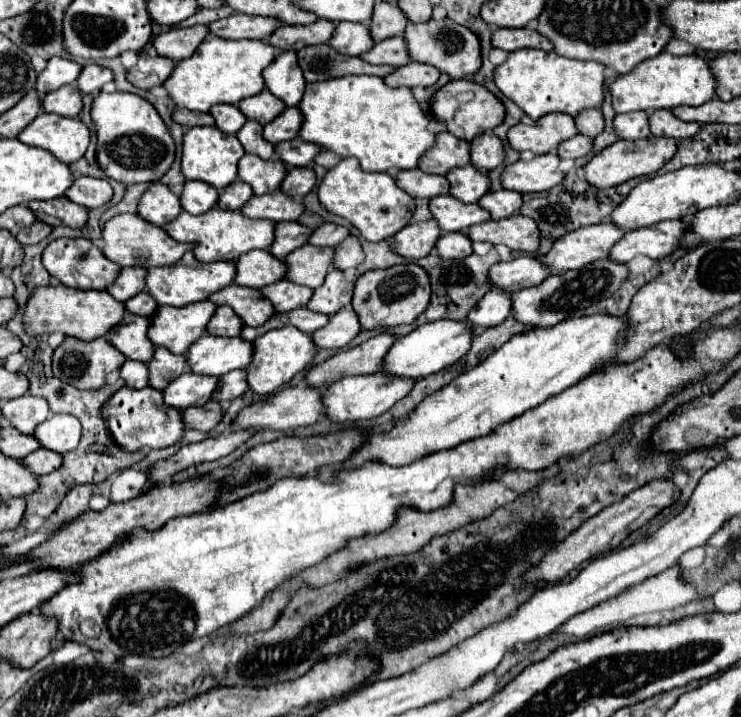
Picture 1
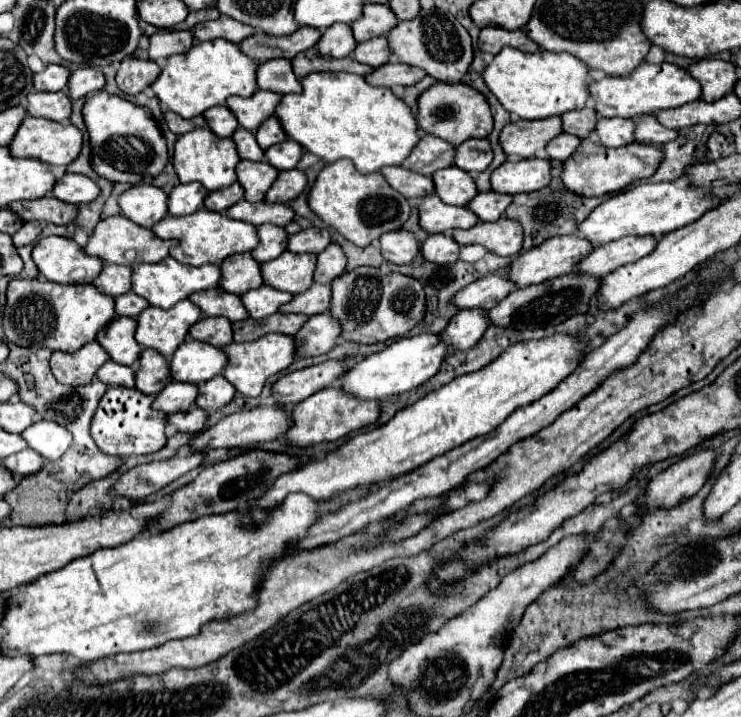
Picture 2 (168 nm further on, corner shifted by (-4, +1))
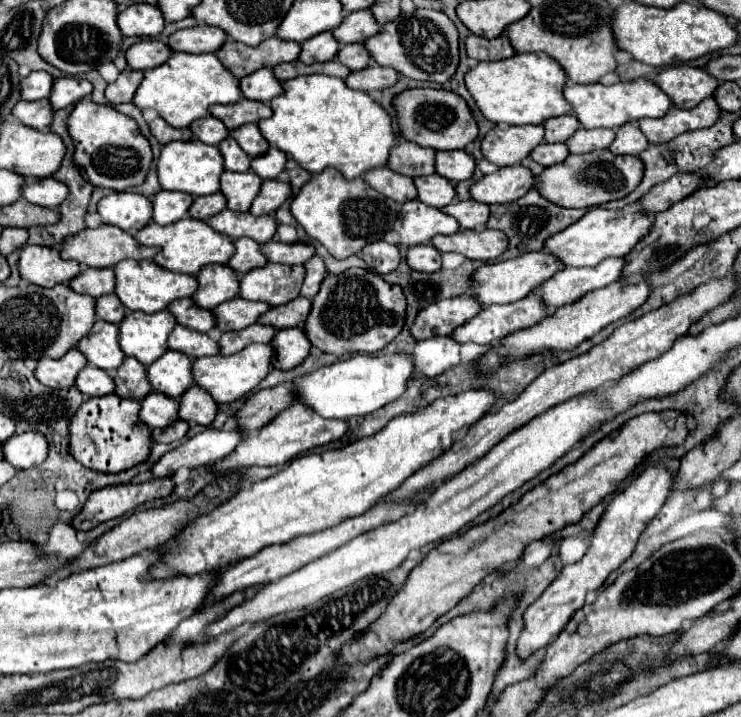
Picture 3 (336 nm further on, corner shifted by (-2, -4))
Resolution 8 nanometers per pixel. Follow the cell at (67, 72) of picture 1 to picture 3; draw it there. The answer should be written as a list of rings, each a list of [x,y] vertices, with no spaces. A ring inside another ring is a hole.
[[[31,72],[21,80],[21,100],[43,100],[49,98],[53,86],[53,78],[47,72]]]

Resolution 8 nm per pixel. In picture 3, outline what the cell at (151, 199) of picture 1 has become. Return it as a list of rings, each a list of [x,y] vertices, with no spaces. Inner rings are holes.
[[[111,192],[99,200],[97,212],[103,222],[117,226],[131,236],[135,236],[135,232],[141,230],[153,214],[149,198],[135,192]]]

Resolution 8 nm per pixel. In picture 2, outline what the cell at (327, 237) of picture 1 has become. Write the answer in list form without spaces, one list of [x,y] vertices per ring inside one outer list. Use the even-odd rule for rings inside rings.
[[[303,229],[289,237],[287,249],[293,253],[321,253],[331,243],[329,229]]]

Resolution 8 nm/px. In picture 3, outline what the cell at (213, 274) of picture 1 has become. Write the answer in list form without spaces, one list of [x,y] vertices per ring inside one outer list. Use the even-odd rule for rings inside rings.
[[[121,260],[115,264],[115,294],[127,310],[141,310],[147,314],[165,310],[173,300],[187,298],[197,290],[195,276],[167,272],[151,260]]]

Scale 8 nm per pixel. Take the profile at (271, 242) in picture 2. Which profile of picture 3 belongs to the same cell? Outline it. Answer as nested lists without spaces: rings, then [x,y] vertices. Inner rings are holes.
[[[239,238],[233,242],[235,244],[235,252],[231,256],[231,260],[227,262],[227,266],[231,270],[235,270],[237,274],[245,274],[253,268],[261,268],[267,264],[267,260],[263,258],[259,244],[253,242],[251,238]]]

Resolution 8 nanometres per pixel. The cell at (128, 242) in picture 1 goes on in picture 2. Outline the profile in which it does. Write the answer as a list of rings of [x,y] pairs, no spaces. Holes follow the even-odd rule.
[[[115,215],[115,217],[107,217],[101,219],[89,239],[89,243],[85,245],[85,253],[101,257],[107,263],[115,263],[115,265],[127,265],[127,267],[137,267],[141,263],[161,263],[163,259],[169,257],[169,247],[177,245],[177,240],[159,239],[157,235],[153,235],[151,229],[145,229],[141,225],[135,225],[133,221],[129,221],[123,215]]]

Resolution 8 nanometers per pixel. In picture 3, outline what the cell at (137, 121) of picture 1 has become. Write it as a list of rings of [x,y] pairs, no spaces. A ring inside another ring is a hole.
[[[85,98],[75,104],[71,118],[67,120],[67,130],[75,144],[75,166],[81,168],[83,178],[89,184],[111,184],[101,188],[127,190],[139,186],[145,180],[153,154],[147,138],[141,136],[133,118],[117,112],[111,106],[101,106]]]

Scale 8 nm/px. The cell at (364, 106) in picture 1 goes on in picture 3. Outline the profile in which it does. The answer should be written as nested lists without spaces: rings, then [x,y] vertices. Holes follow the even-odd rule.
[[[299,76],[285,80],[281,86],[283,94],[269,102],[273,116],[257,126],[271,146],[275,144],[303,170],[319,174],[325,168],[335,168],[351,180],[387,164],[397,136],[391,128],[391,116],[369,94],[351,90],[343,80],[331,76]]]

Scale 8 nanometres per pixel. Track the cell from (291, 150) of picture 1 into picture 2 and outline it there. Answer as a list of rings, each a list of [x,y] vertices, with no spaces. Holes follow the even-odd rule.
[[[291,139],[285,141],[285,143],[277,143],[277,145],[273,145],[273,147],[269,147],[265,151],[267,161],[275,169],[279,169],[279,171],[295,169],[297,163],[299,163],[299,159],[301,159],[301,155],[303,155],[303,147],[297,145],[297,143],[293,143]]]

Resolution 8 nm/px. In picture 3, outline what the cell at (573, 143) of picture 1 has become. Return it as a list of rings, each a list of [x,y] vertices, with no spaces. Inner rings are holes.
[[[539,144],[531,154],[529,154],[537,164],[541,166],[553,166],[563,162],[569,156],[569,150],[565,144]]]

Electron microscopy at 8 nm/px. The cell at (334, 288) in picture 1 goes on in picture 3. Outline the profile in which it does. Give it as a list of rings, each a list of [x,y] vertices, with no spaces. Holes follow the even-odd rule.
[[[299,296],[297,300],[291,300],[291,302],[283,304],[283,306],[269,308],[263,316],[259,316],[257,322],[271,324],[277,330],[303,326],[303,320],[309,316],[309,310],[311,310],[311,300]]]

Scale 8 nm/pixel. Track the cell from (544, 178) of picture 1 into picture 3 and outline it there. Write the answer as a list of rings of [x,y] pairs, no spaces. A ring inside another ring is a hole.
[[[517,164],[499,168],[493,174],[483,176],[481,180],[473,182],[469,192],[471,198],[483,204],[505,204],[511,200],[517,200],[519,196],[525,196],[529,188],[533,188],[533,174],[529,168]]]

